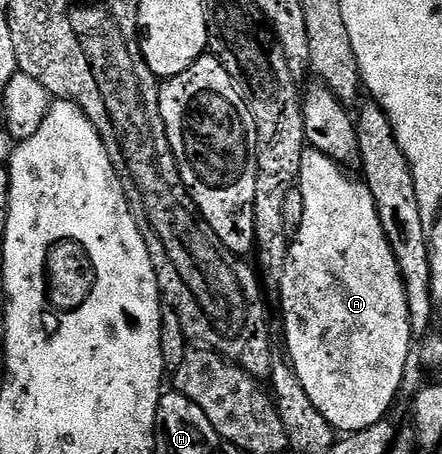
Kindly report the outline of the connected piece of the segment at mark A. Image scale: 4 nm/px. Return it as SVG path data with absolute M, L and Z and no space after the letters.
M312 149L302 153L302 167L299 186L303 193L303 221L297 226L289 244L289 256L285 262L285 272L281 278L279 294L281 294L281 319L285 322L285 347L287 359L292 364L303 389L306 390L311 402L319 409L330 425L341 433L366 431L371 425L382 422L382 419L393 407L397 394L401 391L401 382L405 379L405 366L409 363L409 346L415 342L411 329L409 310L407 309L407 293L405 282L399 271L395 253L387 241L387 233L383 233L383 225L379 221L379 213L375 201L369 192L369 186L360 178L352 179L350 172L340 167L331 157Z

